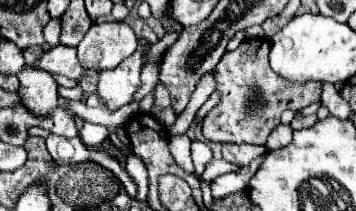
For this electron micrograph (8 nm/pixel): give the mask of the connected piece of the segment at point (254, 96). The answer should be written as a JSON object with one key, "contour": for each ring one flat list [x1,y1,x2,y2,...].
{"contour":[[246,38,236,50,222,56,212,76,220,102,202,120,202,134,218,144,266,144,268,134,280,124,284,110,302,110,320,100,320,84,292,84,270,68,270,42,266,38]]}

